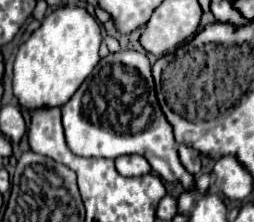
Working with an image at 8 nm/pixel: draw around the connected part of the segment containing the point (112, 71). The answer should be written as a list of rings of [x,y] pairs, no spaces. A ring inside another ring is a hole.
[[[120,50],[102,58],[76,94],[62,106],[62,124],[66,144],[78,156],[114,160],[124,154],[140,154],[166,182],[182,182],[186,190],[194,188],[194,176],[178,160],[172,126],[158,106],[150,62],[142,52]]]

